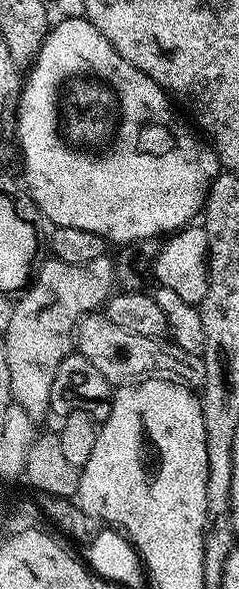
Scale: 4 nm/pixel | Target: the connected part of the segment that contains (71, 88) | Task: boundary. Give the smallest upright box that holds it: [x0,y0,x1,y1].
[17,16,221,247]

